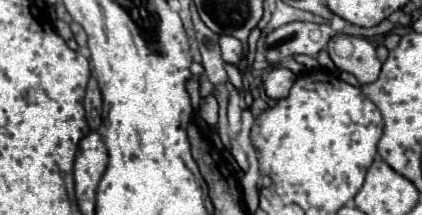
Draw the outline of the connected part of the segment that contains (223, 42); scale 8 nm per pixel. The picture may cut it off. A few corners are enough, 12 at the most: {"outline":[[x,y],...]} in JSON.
{"outline":[[221,35],[221,57],[229,65],[239,65],[243,45],[231,35]]}

